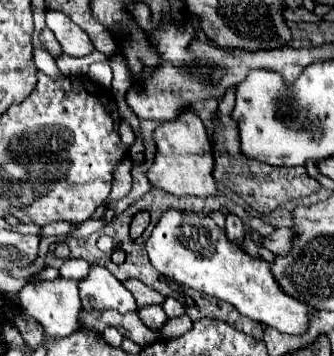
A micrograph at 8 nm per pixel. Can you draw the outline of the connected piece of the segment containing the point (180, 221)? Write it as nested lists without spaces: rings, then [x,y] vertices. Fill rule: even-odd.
[[[166,211],[146,241],[150,263],[158,273],[234,305],[242,315],[282,333],[300,335],[308,327],[310,307],[286,295],[270,271],[270,263],[234,249],[226,233],[204,213]]]

